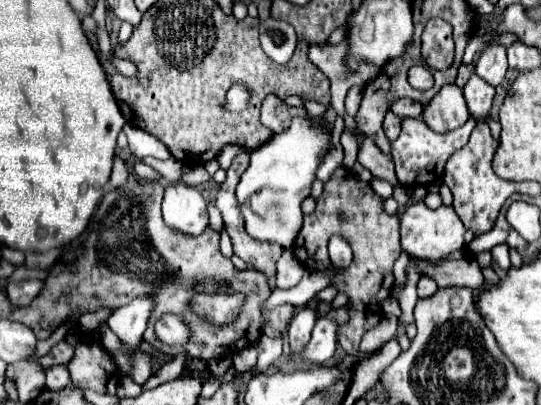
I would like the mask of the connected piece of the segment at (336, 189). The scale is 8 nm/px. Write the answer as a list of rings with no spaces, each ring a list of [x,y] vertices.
[[[338,167],[332,179],[324,185],[324,193],[318,199],[316,211],[312,215],[304,215],[304,225],[294,243],[294,253],[298,261],[306,269],[324,271],[324,267],[330,265],[326,245],[332,235],[346,237],[354,251],[350,267],[340,271],[340,275],[334,279],[334,285],[340,289],[340,293],[346,293],[350,297],[350,321],[348,325],[340,327],[338,343],[348,355],[358,357],[356,359],[358,365],[360,361],[376,355],[376,353],[360,353],[358,345],[362,335],[382,321],[380,303],[390,297],[394,285],[392,267],[400,255],[400,221],[396,215],[384,213],[382,197],[374,193],[370,183],[360,181],[348,169]]]

